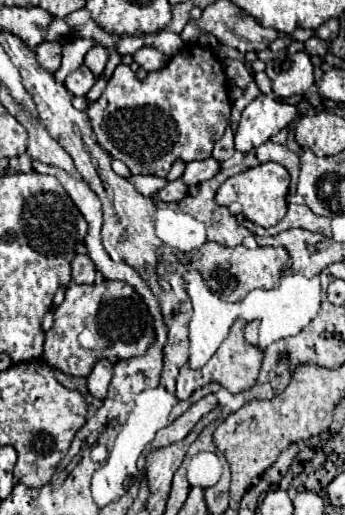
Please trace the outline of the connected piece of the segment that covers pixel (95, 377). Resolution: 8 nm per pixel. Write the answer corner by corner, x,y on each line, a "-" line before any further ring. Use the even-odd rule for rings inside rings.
108,360
96,362
96,366
92,368
92,372
88,376
88,392
90,392
90,396
102,400
106,396
110,378
112,378
112,364

